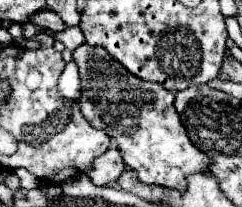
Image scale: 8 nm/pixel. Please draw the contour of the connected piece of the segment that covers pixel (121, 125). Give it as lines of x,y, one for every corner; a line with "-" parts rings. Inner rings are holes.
80,44
72,58
80,72
82,94
76,100
90,126
106,132
122,152
124,162
138,174
144,184
160,184
184,190
186,176
208,170
208,158
192,146
180,116
174,108
174,92
164,90
158,82
144,82
130,74
120,62
104,52
102,46

